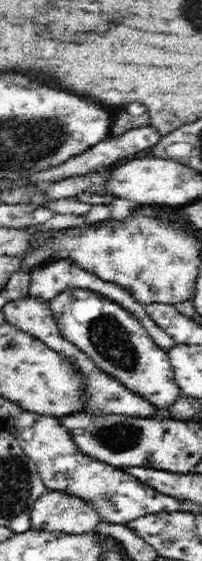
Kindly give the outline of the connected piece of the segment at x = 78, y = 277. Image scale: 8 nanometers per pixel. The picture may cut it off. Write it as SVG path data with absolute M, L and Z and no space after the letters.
M70 258L68 259L54 259L53 263L46 263L45 267L36 267L33 268L30 273L29 281L29 297L39 298L41 302L51 302L56 295L59 295L62 291L65 291L67 288L83 288L86 290L91 290L101 294L103 297L111 299L111 301L121 304L125 310L129 313L135 314L137 319L140 319L143 328L147 330L147 333L152 336L153 341L157 343L161 349L168 352L175 345L175 340L165 333L161 327L157 326L157 323L153 322L149 317L149 314L145 311L144 305L137 302L133 297L133 294L130 294L128 291L125 291L125 288L117 285L113 282L103 281L97 275L86 272L83 270L76 262L72 263Z

